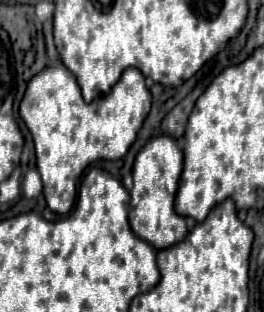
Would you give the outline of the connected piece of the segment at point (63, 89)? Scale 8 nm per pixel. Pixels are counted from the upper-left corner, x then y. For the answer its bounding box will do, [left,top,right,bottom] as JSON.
[19,66,151,214]

